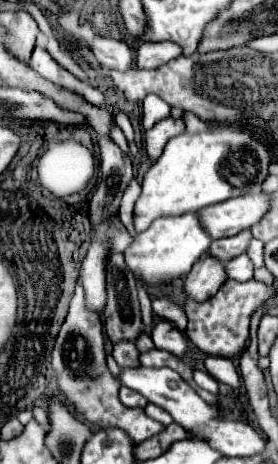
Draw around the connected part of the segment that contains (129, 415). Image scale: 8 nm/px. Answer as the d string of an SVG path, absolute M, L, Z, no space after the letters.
M81 281L77 283L75 295L71 299L71 307L67 319L57 335L53 355L53 369L57 371L59 397L75 407L83 421L93 423L97 427L121 427L131 435L135 443L141 443L163 431L163 425L145 415L143 409L127 409L119 401L121 383L109 373L103 351L103 327L97 313L89 313L85 307L85 293Z

